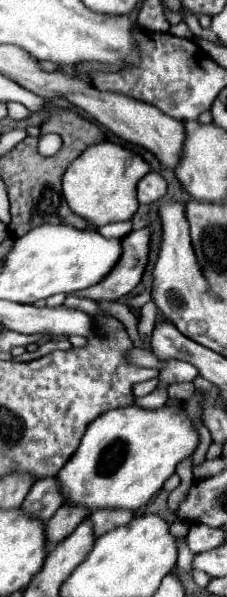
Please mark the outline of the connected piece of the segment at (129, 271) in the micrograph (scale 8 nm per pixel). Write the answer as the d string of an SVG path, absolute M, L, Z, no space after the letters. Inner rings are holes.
M150 228L132 230L124 240L122 258L116 264L116 268L96 286L76 292L76 296L84 296L90 300L118 300L142 280L144 268L148 264L148 252L150 252Z

